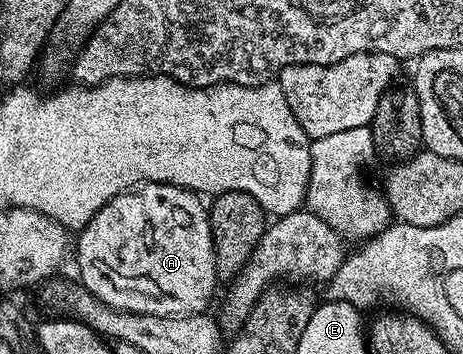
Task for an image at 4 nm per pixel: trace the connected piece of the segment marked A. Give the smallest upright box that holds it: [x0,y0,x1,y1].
[74,182,218,316]

